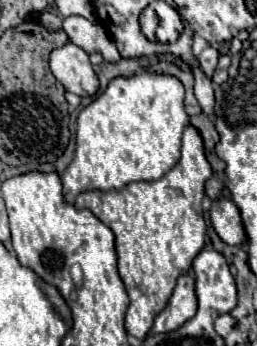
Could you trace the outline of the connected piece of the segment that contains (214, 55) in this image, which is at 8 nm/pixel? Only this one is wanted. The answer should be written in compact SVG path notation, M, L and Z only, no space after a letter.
M206 47L202 53L200 53L200 57L198 57L198 61L200 61L200 65L202 65L202 71L208 75L208 77L212 77L212 73L214 73L214 69L216 69L216 63L218 63L218 51L214 49L214 47Z

